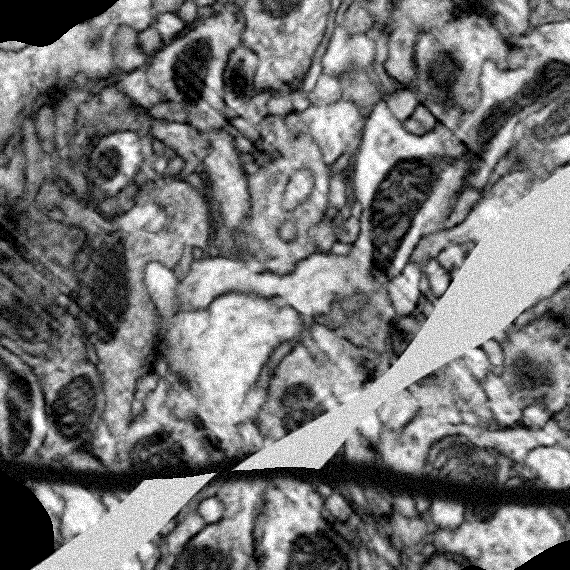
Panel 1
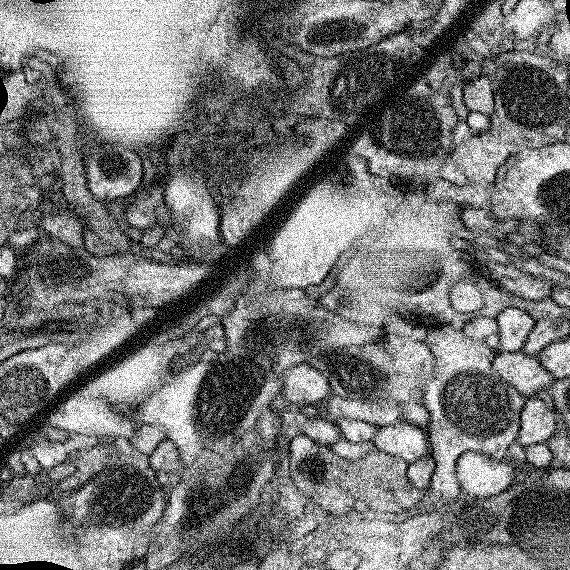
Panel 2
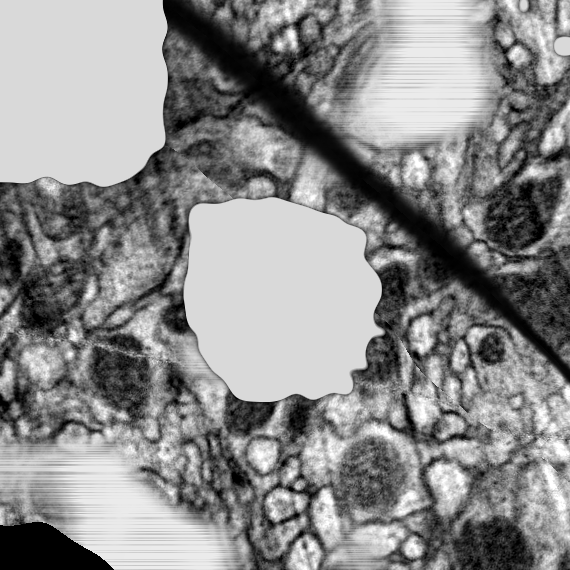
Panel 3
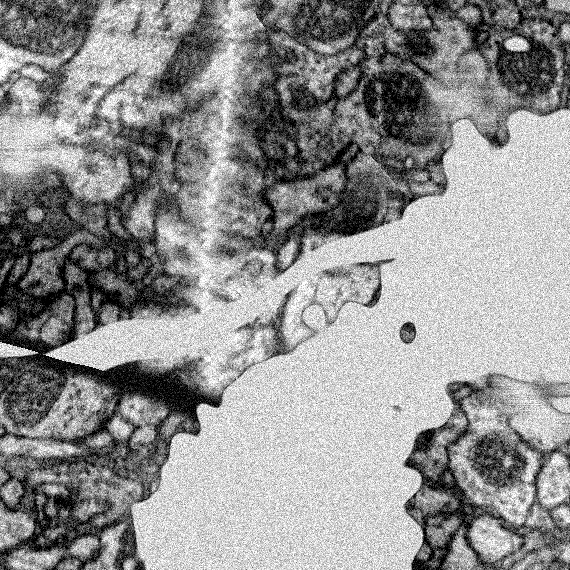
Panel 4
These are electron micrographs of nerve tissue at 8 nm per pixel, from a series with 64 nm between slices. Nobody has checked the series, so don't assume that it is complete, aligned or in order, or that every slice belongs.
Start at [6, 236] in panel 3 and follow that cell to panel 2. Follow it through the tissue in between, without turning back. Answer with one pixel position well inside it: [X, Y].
[326, 23]

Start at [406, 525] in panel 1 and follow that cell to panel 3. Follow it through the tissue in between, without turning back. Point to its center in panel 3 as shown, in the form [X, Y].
[242, 549]

